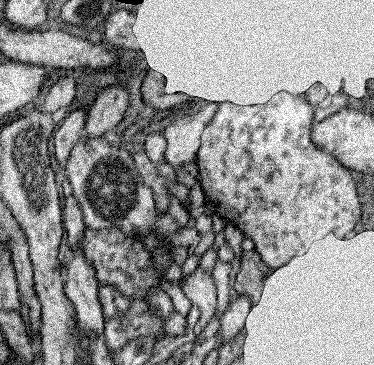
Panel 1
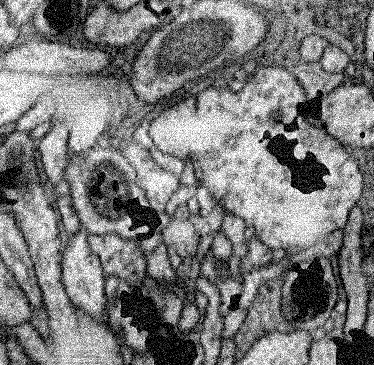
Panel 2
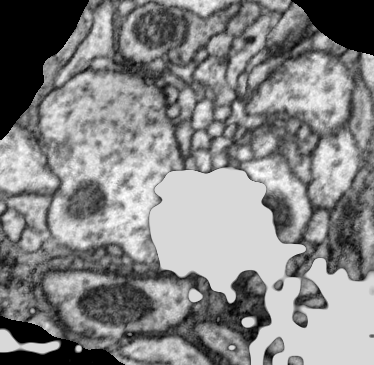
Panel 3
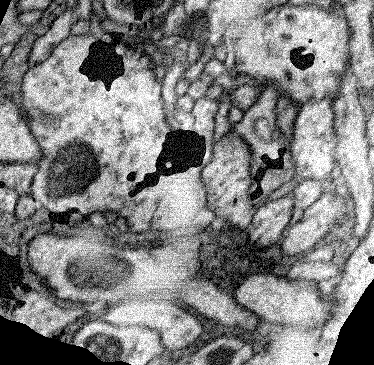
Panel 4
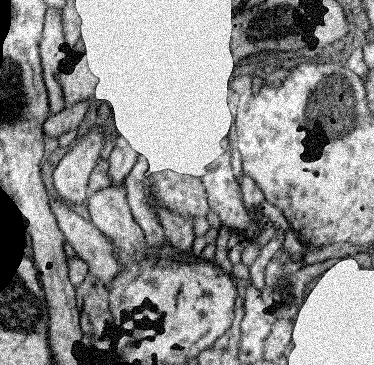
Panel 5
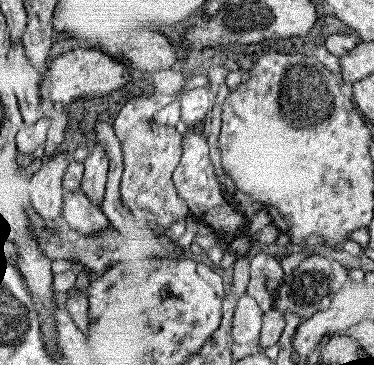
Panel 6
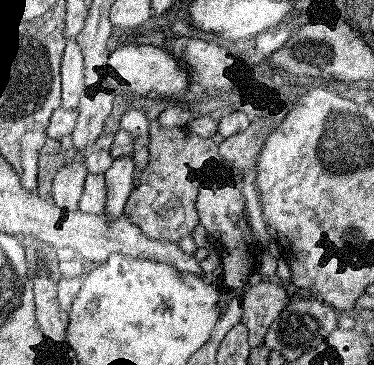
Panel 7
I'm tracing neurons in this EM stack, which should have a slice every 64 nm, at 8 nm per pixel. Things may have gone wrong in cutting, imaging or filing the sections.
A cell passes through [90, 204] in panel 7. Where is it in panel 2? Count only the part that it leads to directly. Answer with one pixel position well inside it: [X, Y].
[82, 275]

